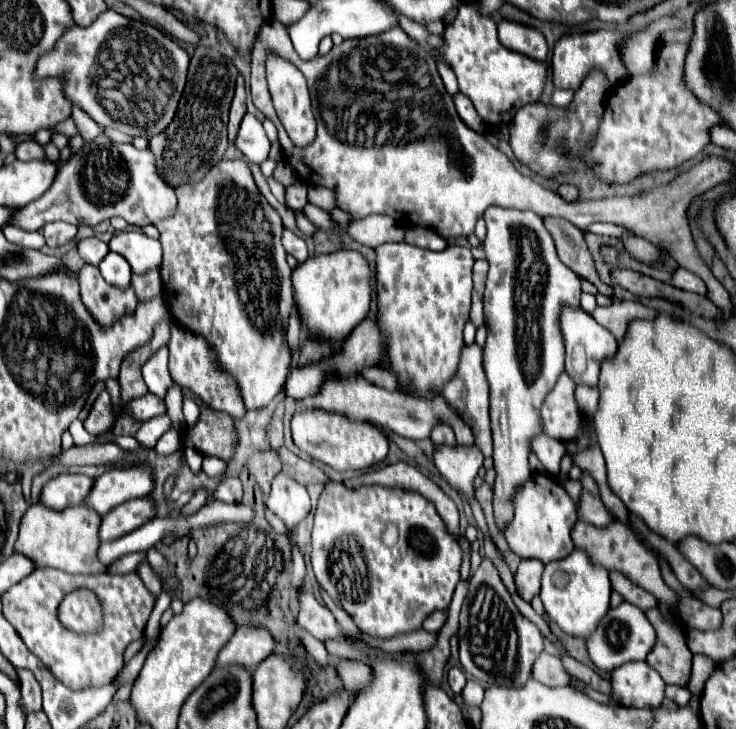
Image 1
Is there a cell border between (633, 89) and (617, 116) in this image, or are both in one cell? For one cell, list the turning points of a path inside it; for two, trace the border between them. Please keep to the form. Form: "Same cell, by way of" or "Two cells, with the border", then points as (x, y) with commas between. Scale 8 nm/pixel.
Same cell, by way of (619, 101)

